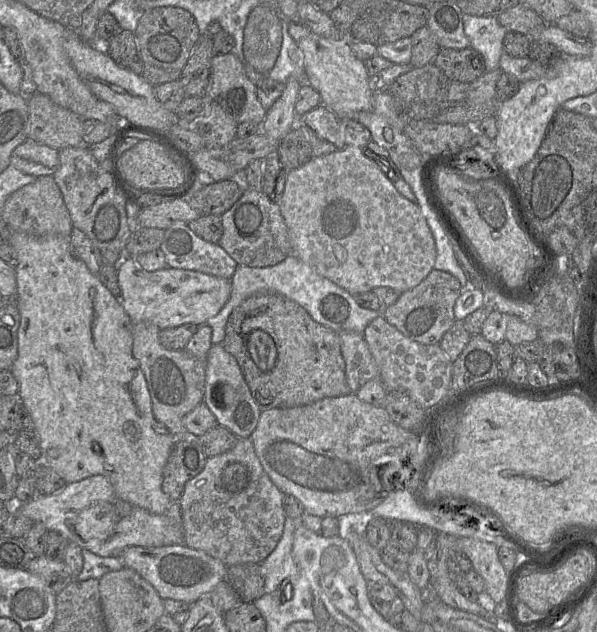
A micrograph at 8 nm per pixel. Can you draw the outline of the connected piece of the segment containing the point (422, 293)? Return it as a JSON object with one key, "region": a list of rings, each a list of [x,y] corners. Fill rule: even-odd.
{"region":[[[432,269],[420,284],[403,292],[392,305],[383,307],[382,316],[405,337],[425,345],[437,344],[456,321],[453,309],[460,295],[461,286],[454,276]]]}

